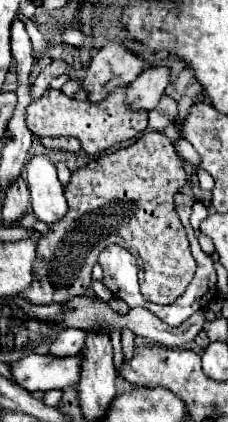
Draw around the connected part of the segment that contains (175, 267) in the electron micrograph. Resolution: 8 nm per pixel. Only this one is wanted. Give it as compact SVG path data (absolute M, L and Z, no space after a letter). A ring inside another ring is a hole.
M144 132L132 146L114 150L110 154L100 156L96 162L78 168L72 172L70 186L66 188L68 214L52 224L52 234L44 236L38 242L36 256L36 282L32 282L32 290L24 294L30 302L66 302L72 296L80 296L90 288L92 282L92 266L98 260L98 254L108 244L120 244L126 250L134 252L140 260L144 282L142 294L146 300L156 304L174 302L190 284L196 272L196 262L190 254L190 244L186 238L186 230L178 218L174 196L186 186L186 172L176 156L176 150L170 138L164 132Z

